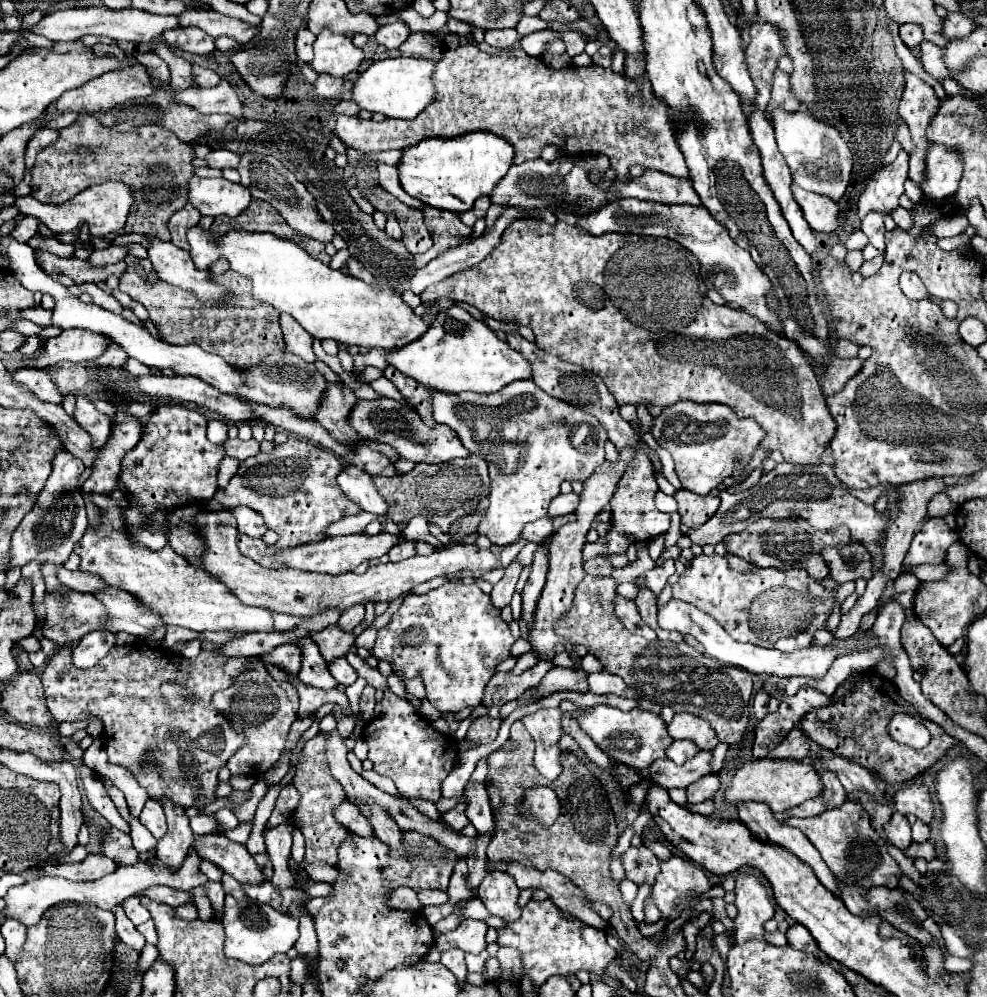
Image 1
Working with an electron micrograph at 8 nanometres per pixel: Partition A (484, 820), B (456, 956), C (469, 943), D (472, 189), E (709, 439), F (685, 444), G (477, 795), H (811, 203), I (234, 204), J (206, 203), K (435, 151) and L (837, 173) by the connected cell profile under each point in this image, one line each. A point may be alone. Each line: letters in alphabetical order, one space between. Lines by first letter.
A G
B
C
D K
E F
H
I J
L

